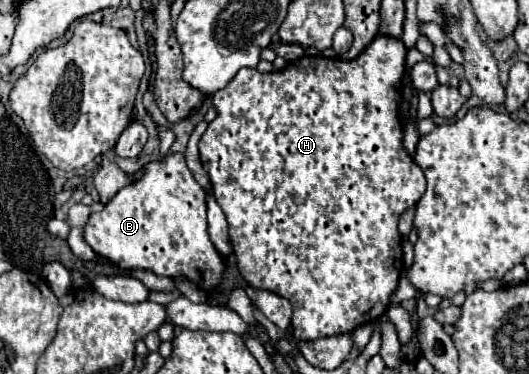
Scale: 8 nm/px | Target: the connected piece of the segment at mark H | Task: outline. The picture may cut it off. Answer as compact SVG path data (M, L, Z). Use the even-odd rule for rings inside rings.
M378 36L374 42L356 58L356 60L342 60L342 58L324 58L324 56L302 56L298 62L290 62L280 72L260 74L256 68L242 68L226 88L218 90L212 96L212 104L218 110L216 120L212 120L206 132L200 138L200 160L204 170L208 172L214 198L226 214L230 244L238 258L240 274L246 282L254 288L270 290L278 296L284 296L292 304L292 326L294 336L298 340L318 340L326 336L346 334L358 328L362 322L374 322L382 312L386 312L390 304L390 296L398 286L398 278L402 272L402 236L398 232L398 218L410 206L414 206L424 190L426 178L418 164L408 156L404 150L404 130L398 122L398 102L400 102L400 88L402 78L406 72L406 46L402 40Z

